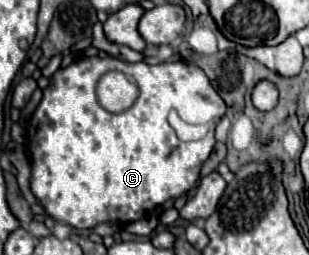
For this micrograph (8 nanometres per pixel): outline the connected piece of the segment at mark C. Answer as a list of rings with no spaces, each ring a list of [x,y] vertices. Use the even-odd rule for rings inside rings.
[[[91,57],[59,69],[53,75],[51,85],[43,91],[43,99],[27,127],[27,147],[33,163],[31,189],[47,215],[73,229],[93,229],[101,223],[139,221],[149,209],[185,195],[199,179],[201,165],[211,155],[215,137],[213,133],[207,133],[201,141],[179,141],[175,129],[167,123],[171,109],[179,109],[179,115],[225,115],[225,103],[211,87],[207,75],[197,65],[185,61],[149,65],[143,61],[125,63],[113,57]],[[107,71],[123,71],[137,81],[139,99],[131,109],[109,113],[99,105],[95,85]]]

